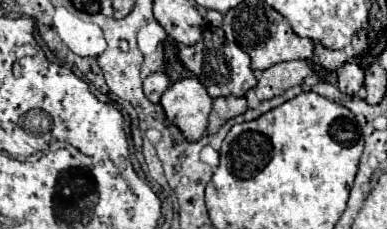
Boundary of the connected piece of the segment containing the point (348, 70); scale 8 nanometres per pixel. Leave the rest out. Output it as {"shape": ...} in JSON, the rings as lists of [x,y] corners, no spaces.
{"shape":[[[347,63],[347,65],[343,65],[343,69],[337,71],[337,75],[339,75],[337,87],[339,87],[341,93],[347,93],[347,95],[359,93],[359,89],[363,85],[363,71],[361,71],[359,65]]]}

